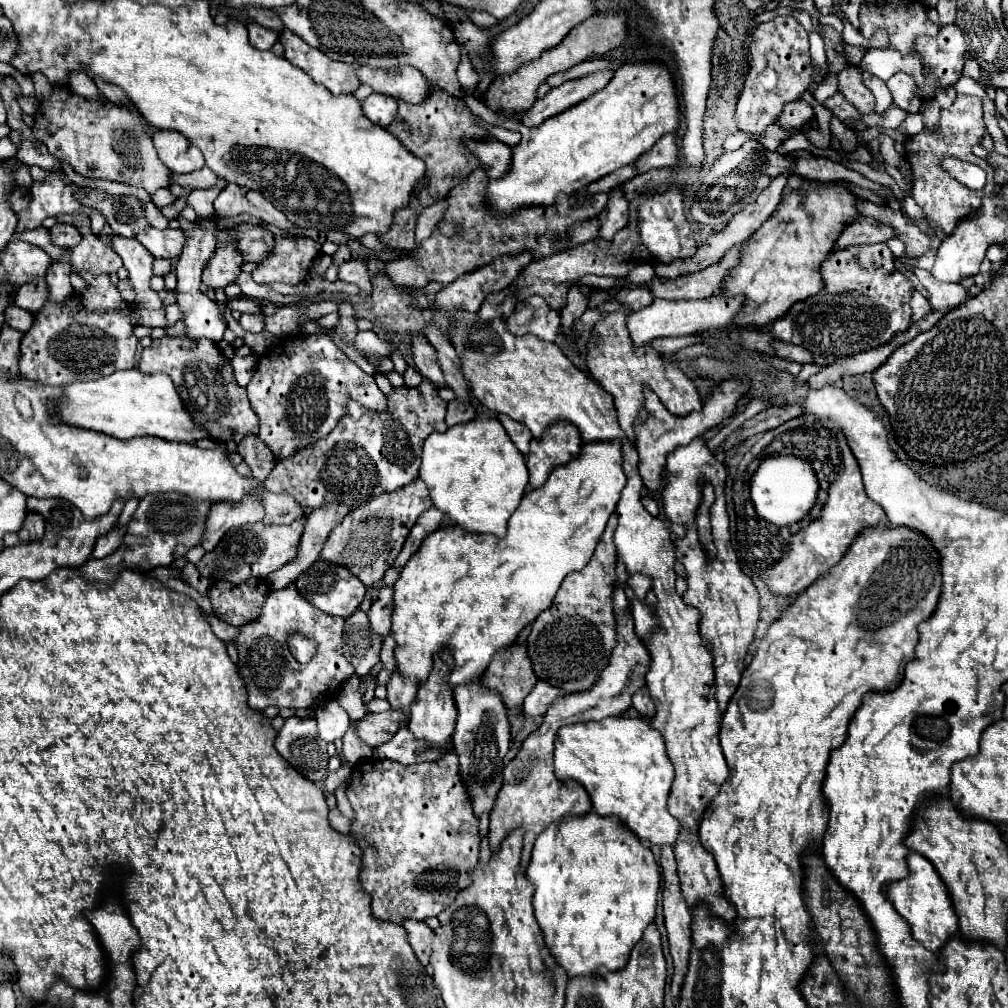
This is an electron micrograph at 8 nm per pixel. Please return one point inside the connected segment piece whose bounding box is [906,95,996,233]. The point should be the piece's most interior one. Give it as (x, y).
(945, 200)

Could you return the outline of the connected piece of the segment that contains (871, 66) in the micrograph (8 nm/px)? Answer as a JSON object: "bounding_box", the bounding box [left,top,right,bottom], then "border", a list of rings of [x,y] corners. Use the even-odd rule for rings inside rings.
{"bounding_box":[860,49,925,87],"border":[[[868,49],[860,67],[876,77],[880,77],[882,81],[888,81],[894,73],[898,71],[906,71],[910,73],[916,85],[922,87],[925,81],[924,75],[922,75],[922,63],[914,57],[902,57],[898,55],[896,51],[892,49]]]}

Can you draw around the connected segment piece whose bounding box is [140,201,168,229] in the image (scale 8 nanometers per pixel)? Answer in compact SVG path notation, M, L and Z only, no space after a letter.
M142 201L140 207L142 207L142 213L144 213L146 221L148 221L152 227L156 227L156 229L166 229L166 227L168 227L168 219L162 217L160 209L158 209L156 205L152 205L152 201Z

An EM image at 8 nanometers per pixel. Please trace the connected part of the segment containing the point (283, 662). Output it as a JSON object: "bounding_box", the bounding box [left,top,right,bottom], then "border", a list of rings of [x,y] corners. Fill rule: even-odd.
{"bounding_box":[234,585,354,711],"border":[[[294,585],[272,591],[260,617],[240,627],[234,643],[238,649],[238,673],[248,691],[248,705],[256,711],[268,705],[290,709],[320,705],[334,699],[342,683],[354,673],[352,663],[344,657],[344,619],[320,613],[296,593]],[[290,635],[312,637],[318,643],[318,651],[308,663],[298,663],[292,657],[288,649]]]}

